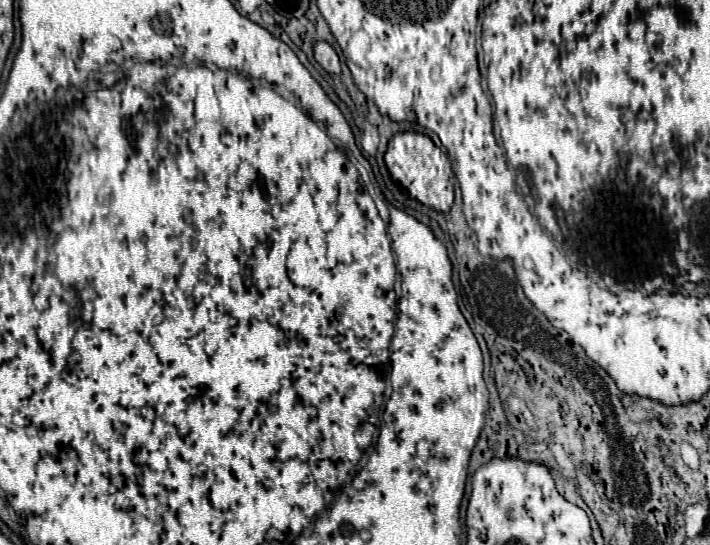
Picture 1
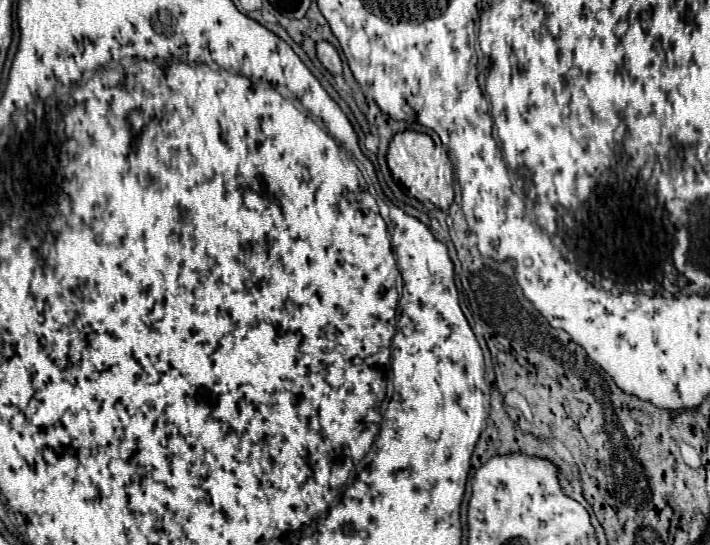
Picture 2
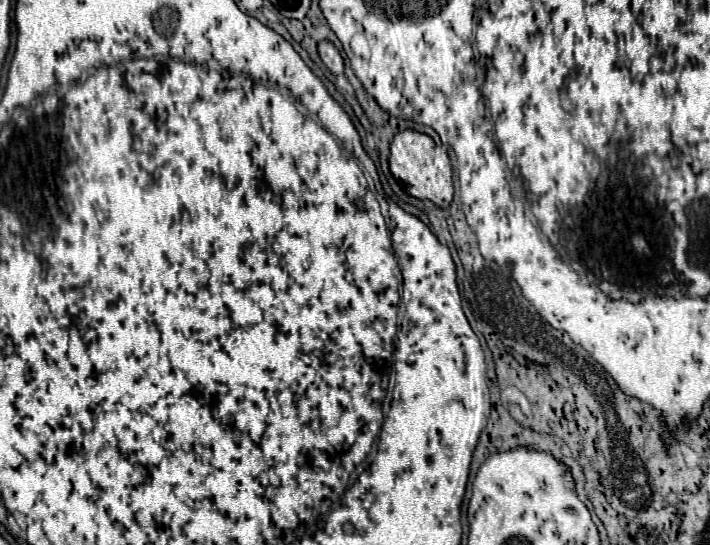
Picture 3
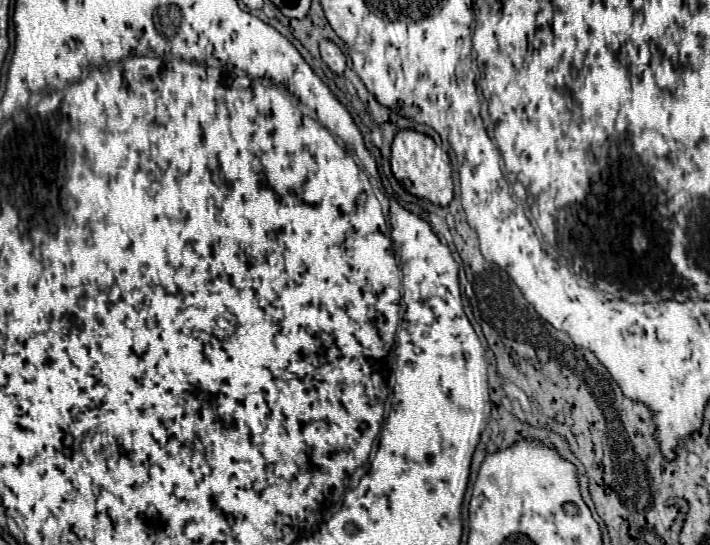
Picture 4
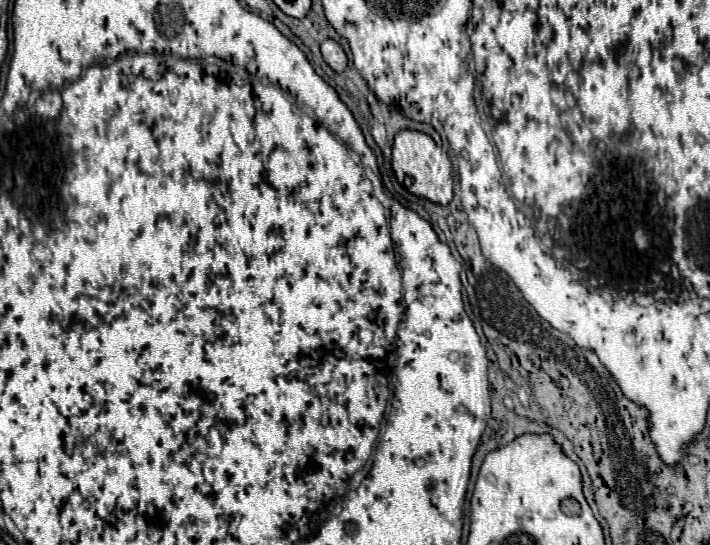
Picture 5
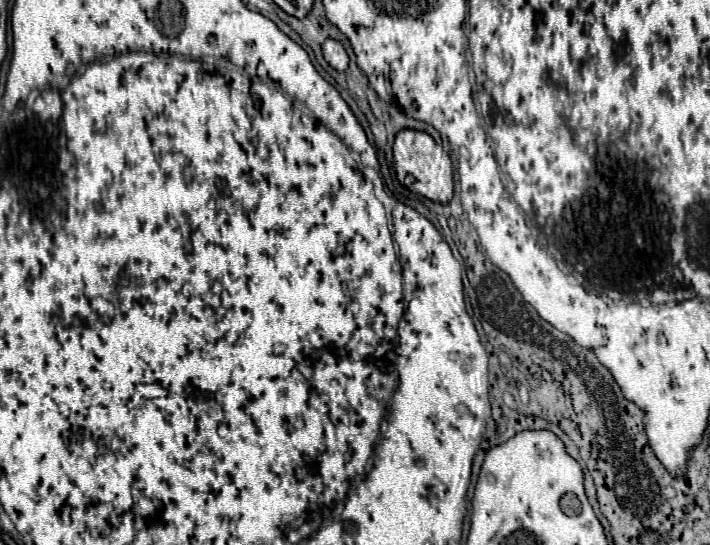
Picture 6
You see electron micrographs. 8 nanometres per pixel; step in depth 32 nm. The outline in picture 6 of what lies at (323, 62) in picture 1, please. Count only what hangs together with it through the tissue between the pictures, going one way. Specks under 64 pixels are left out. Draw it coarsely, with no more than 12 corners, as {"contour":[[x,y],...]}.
{"contour":[[332,38],[322,44],[326,62],[344,72],[348,54],[344,46]]}

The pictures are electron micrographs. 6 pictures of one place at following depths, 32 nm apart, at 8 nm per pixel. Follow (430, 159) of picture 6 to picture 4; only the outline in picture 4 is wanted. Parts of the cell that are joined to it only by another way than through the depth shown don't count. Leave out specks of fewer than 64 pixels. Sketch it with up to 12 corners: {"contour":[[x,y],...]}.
{"contour":[[400,130],[390,166],[418,198],[452,202],[450,158],[430,136]]}

